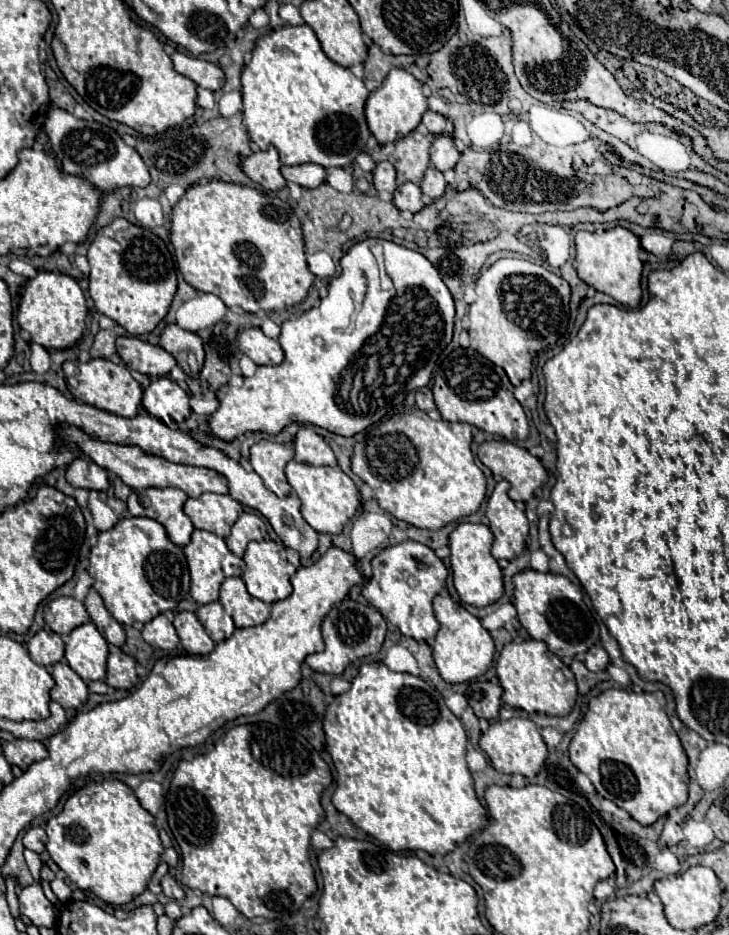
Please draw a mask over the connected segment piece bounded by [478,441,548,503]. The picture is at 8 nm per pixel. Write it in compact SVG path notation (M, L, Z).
M484 441L478 447L478 459L494 473L510 483L508 497L512 501L528 501L534 491L548 479L540 459L526 449L508 441Z

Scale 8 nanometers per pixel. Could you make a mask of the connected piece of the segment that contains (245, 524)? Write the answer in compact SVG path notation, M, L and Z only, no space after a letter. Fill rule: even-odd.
M240 513L236 523L232 525L232 533L226 537L226 545L228 549L232 549L232 553L242 557L250 541L262 541L264 537L266 521L254 513Z

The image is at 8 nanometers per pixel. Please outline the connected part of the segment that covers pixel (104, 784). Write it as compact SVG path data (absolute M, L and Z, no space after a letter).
M118 779L88 783L64 801L64 809L46 825L46 849L54 863L80 887L110 905L138 897L164 851L154 817L138 803L134 791Z

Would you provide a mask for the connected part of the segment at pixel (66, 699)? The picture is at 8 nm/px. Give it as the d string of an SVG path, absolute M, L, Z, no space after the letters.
M56 663L52 667L52 677L56 681L56 687L50 691L50 697L52 701L60 703L66 711L80 709L88 701L86 683L68 667L68 663Z

